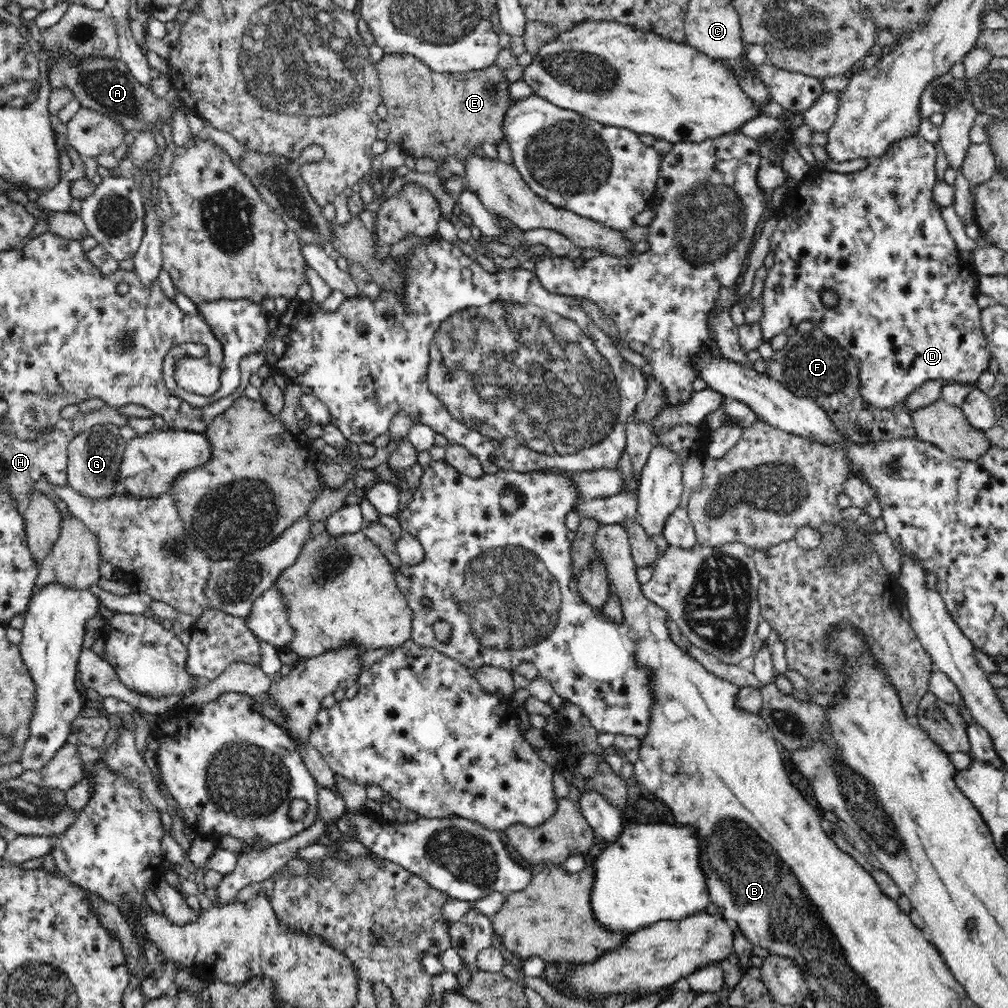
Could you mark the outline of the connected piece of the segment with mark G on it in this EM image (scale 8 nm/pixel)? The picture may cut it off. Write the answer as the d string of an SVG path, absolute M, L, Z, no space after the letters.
M98 424L75 437L67 447L68 477L67 484L81 496L91 500L102 500L115 495L117 477L127 441L120 435L120 427L114 424Z

